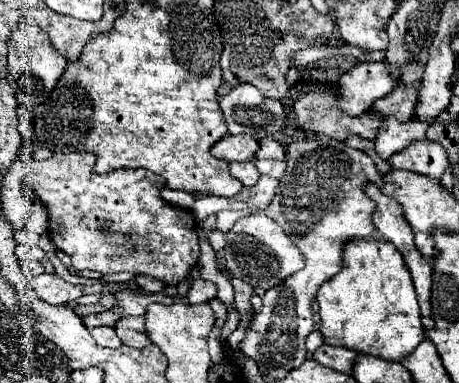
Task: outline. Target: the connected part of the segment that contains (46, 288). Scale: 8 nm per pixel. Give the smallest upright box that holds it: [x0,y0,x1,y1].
[31,273,101,305]

